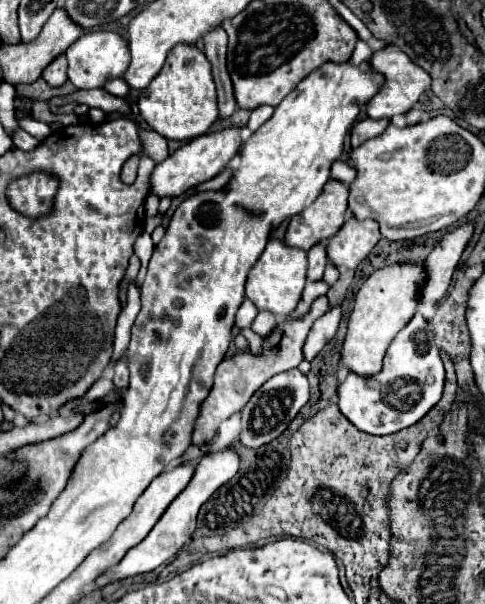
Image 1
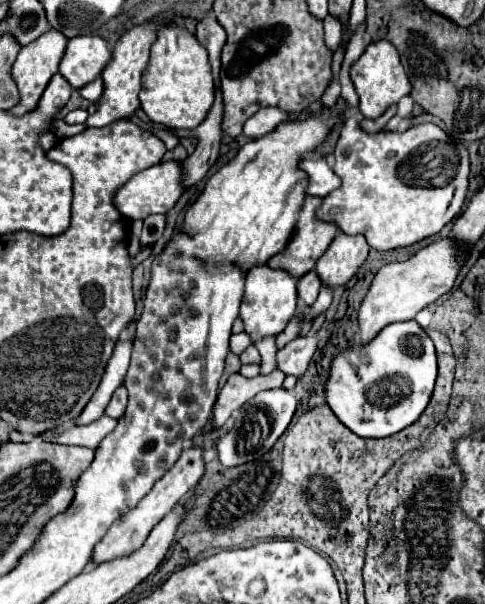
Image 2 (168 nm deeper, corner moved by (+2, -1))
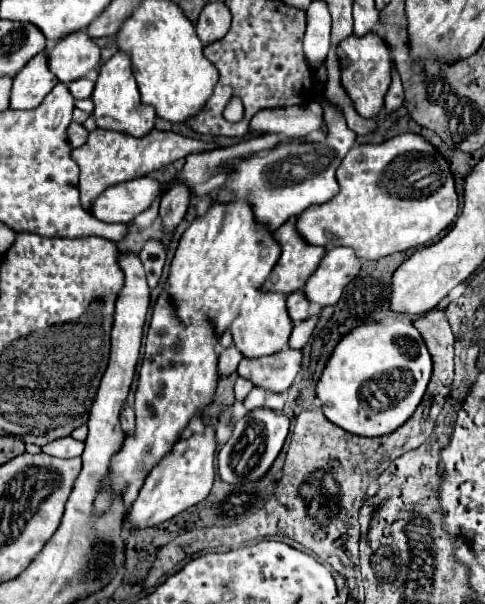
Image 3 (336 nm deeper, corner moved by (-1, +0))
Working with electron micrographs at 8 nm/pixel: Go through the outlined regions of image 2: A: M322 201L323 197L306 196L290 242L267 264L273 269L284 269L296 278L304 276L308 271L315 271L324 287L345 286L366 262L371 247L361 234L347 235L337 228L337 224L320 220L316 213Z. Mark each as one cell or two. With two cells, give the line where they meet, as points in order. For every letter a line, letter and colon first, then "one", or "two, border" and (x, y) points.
A: two, border (338, 229), (325, 251), (317, 259), (313, 270)

